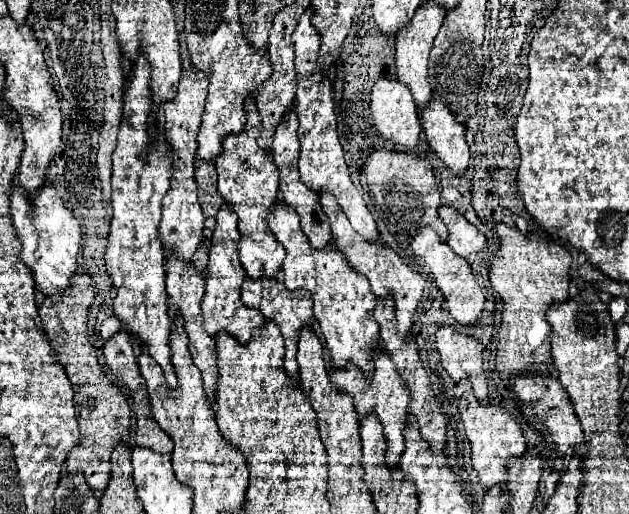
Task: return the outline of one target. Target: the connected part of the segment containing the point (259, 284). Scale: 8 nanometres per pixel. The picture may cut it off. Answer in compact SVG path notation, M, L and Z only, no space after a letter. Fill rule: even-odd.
M245 278L243 286L241 286L241 300L251 306L251 308L259 308L263 312L265 318L275 320L281 336L285 338L285 370L289 376L297 376L299 368L297 368L297 334L303 326L311 326L313 320L313 302L311 302L311 294L307 294L307 290L287 290L277 278Z

